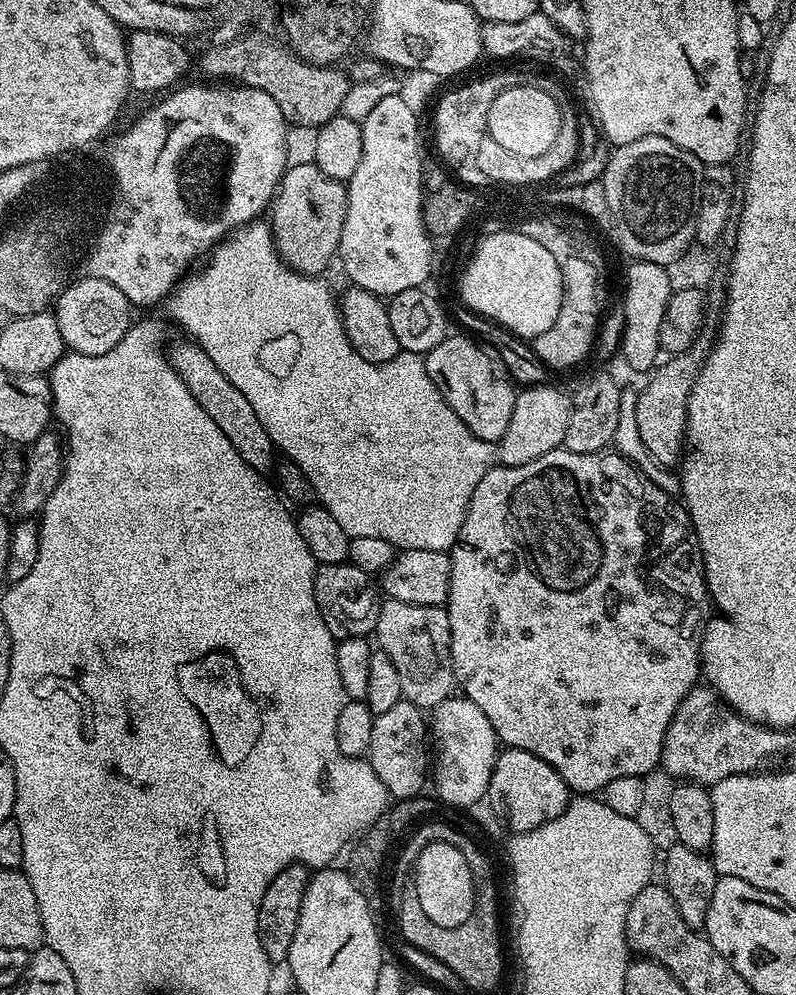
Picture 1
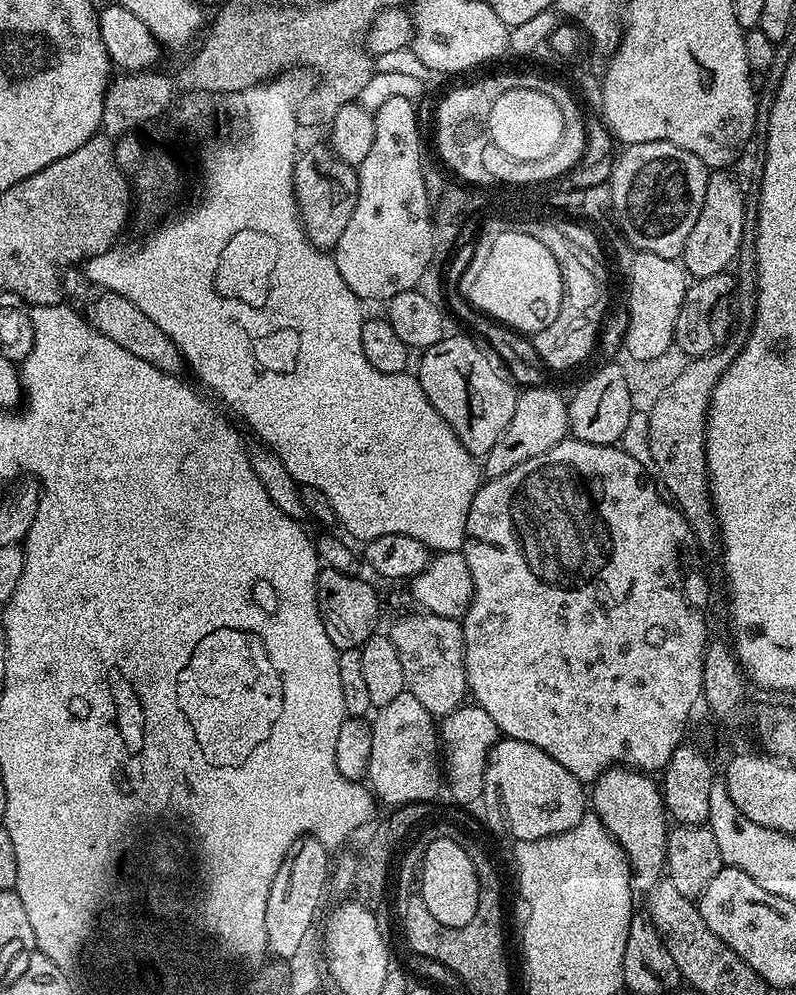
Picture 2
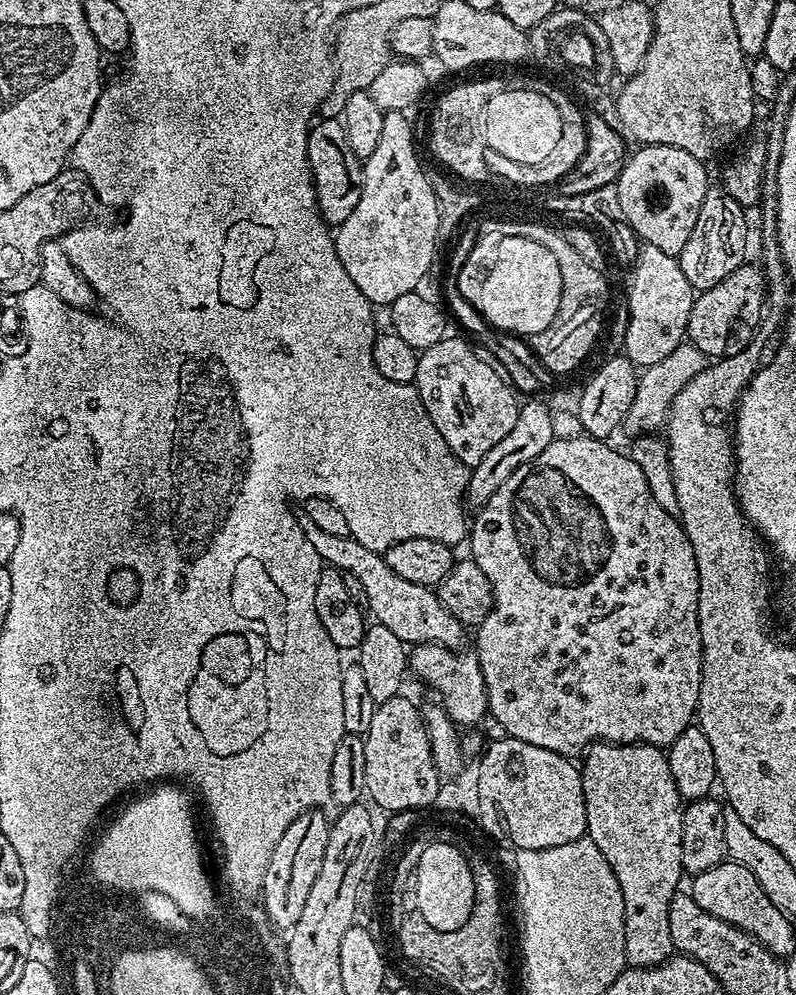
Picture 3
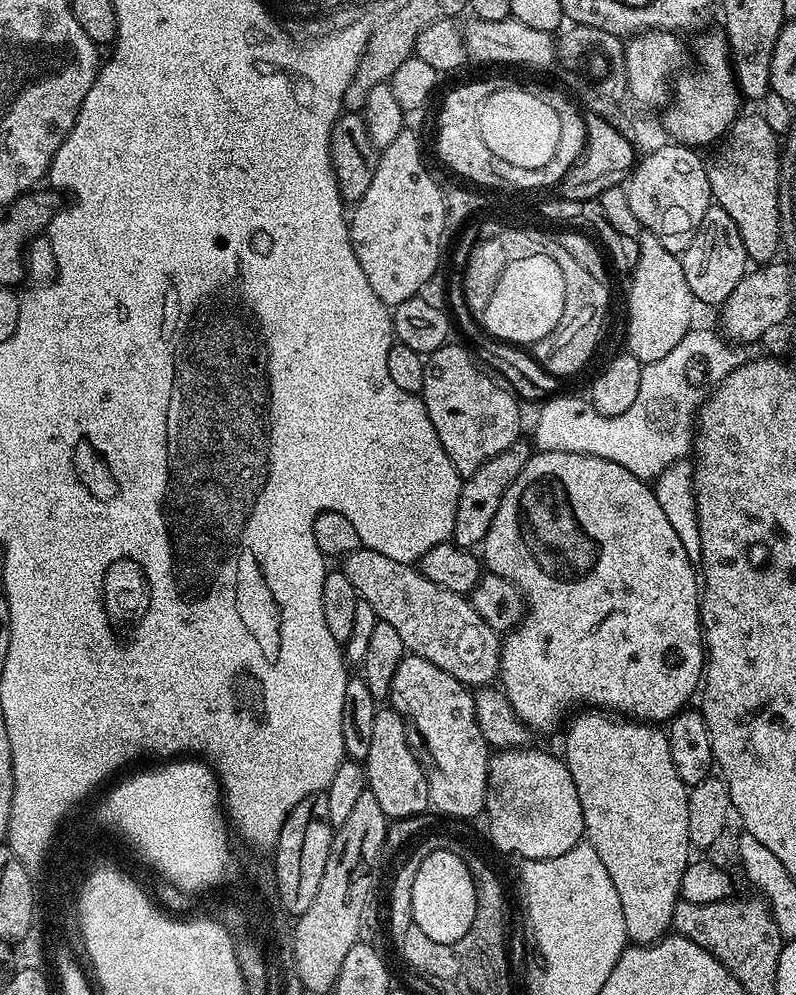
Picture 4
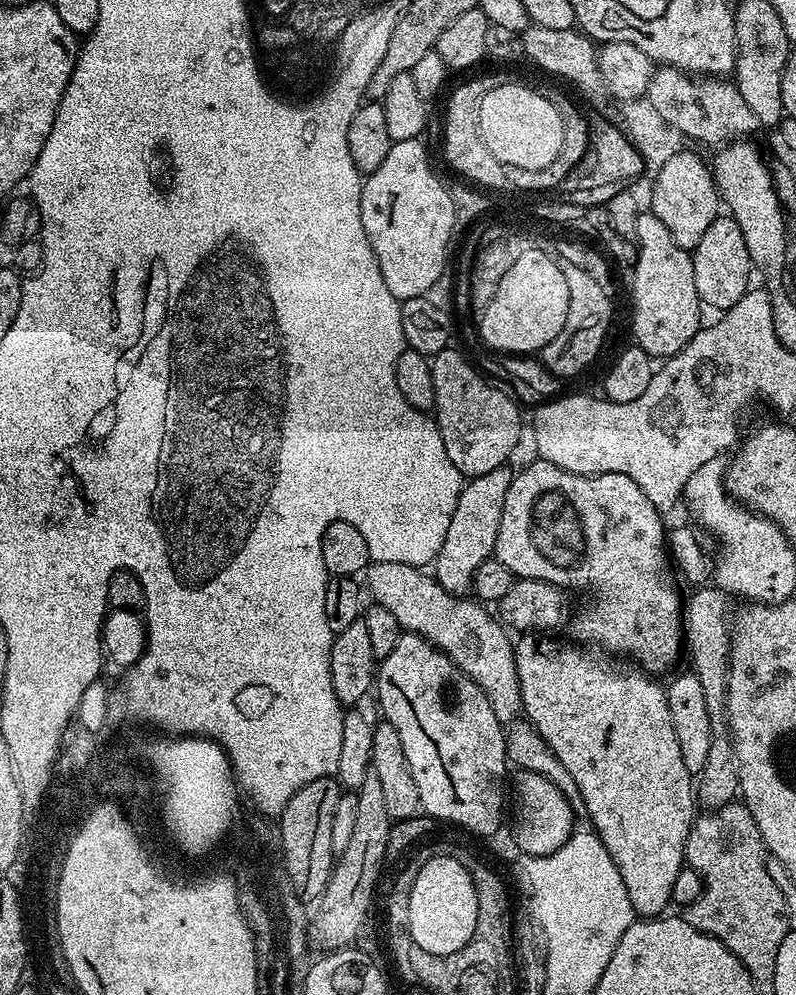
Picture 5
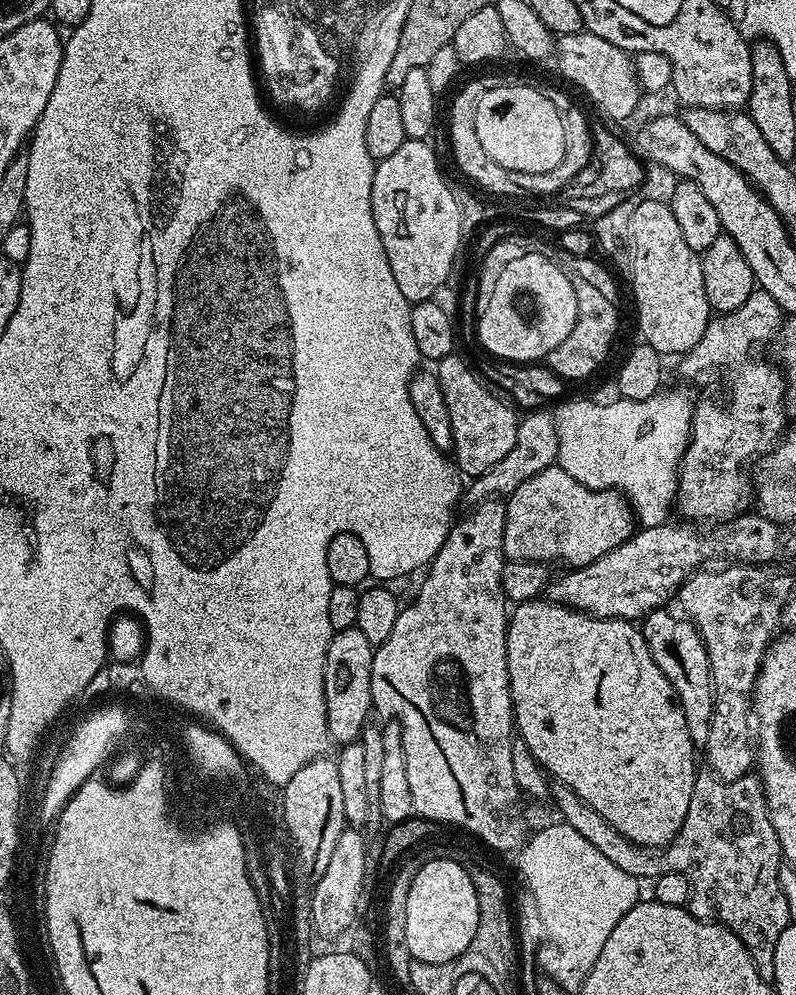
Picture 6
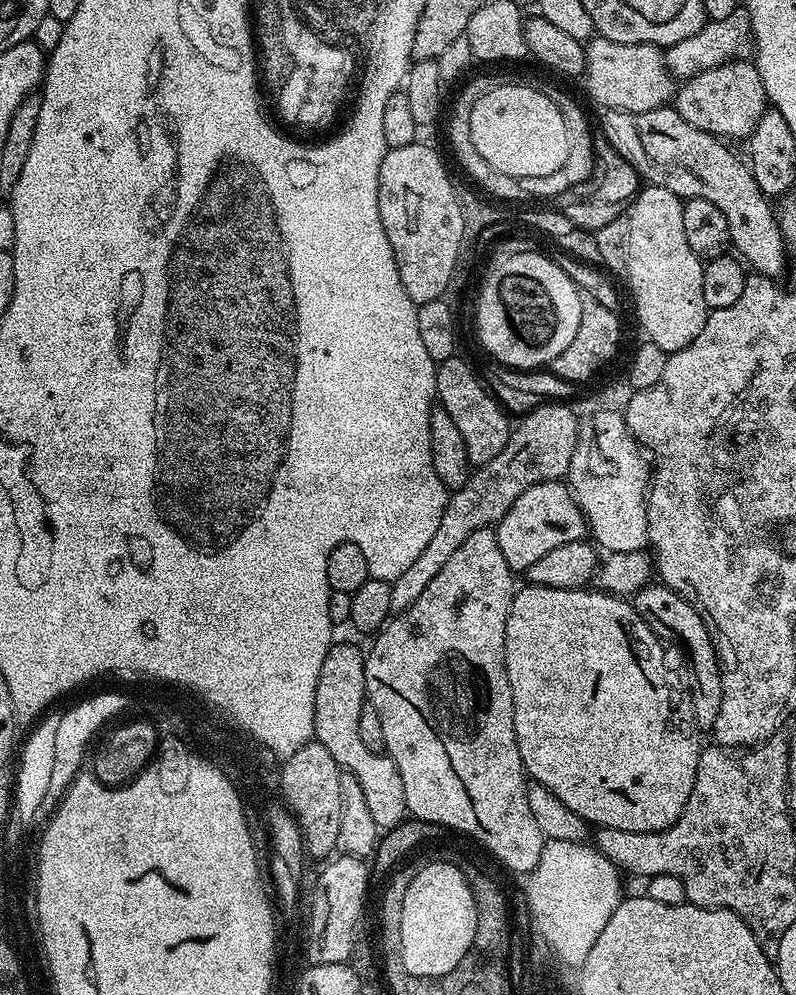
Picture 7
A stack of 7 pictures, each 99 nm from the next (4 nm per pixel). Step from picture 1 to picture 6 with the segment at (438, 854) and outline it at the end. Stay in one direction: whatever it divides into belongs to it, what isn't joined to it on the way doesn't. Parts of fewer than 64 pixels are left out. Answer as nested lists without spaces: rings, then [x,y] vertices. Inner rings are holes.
[[[448,860],[427,862],[414,874],[406,898],[406,946],[409,957],[431,964],[456,960],[473,941],[478,918],[478,897],[463,866]]]

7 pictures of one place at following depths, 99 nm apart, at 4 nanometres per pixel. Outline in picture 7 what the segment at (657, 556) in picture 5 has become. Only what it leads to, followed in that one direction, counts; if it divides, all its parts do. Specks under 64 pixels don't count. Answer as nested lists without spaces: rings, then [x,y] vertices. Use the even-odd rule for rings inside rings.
[[[547,480],[530,490],[506,510],[506,514],[495,525],[498,547],[502,549],[502,558],[512,567],[513,573],[520,574],[529,568],[542,554],[550,554],[554,546],[566,546],[566,542],[585,539],[586,525],[584,511],[580,509],[567,483],[560,480]]]

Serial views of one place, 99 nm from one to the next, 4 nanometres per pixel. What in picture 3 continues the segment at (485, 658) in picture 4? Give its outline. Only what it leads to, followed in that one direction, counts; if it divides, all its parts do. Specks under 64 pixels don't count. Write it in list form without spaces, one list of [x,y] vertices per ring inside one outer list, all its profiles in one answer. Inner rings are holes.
[[[302,508],[295,511],[295,521],[325,565],[362,582],[367,598],[366,606],[374,614],[373,619],[393,631],[405,644],[440,644],[455,649],[463,645],[465,625],[442,606],[439,595],[431,587],[403,579],[390,569],[381,553],[362,546],[357,537],[325,533]]]

